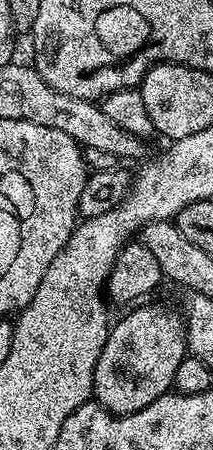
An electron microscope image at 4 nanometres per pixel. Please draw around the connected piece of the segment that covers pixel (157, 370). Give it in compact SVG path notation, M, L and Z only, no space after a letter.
M146 305L127 310L130 312L119 323L115 322L111 326L110 336L104 341L104 349L100 353L100 361L96 361L93 398L113 415L136 413L152 405L152 401L156 401L161 395L167 394L173 388L180 361L184 361L188 354L183 316L179 312L177 315L170 307L142 306Z

